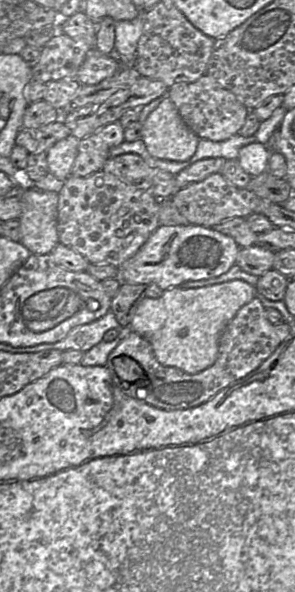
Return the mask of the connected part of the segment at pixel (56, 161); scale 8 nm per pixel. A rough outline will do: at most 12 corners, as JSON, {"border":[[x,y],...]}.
{"border":[[73,135],[47,151],[48,172],[71,176],[80,140]]}

